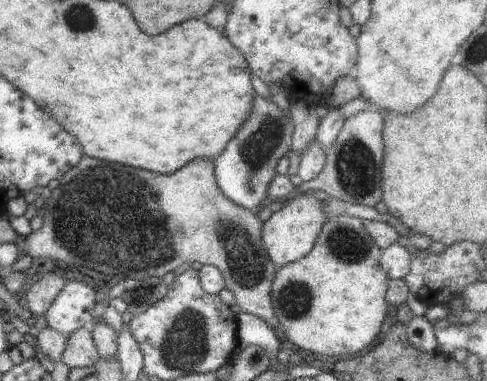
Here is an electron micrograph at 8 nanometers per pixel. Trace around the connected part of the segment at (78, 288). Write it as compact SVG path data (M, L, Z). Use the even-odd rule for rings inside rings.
M67 281L45 314L48 327L66 338L80 328L89 327L96 299L97 294L90 286L82 282Z

